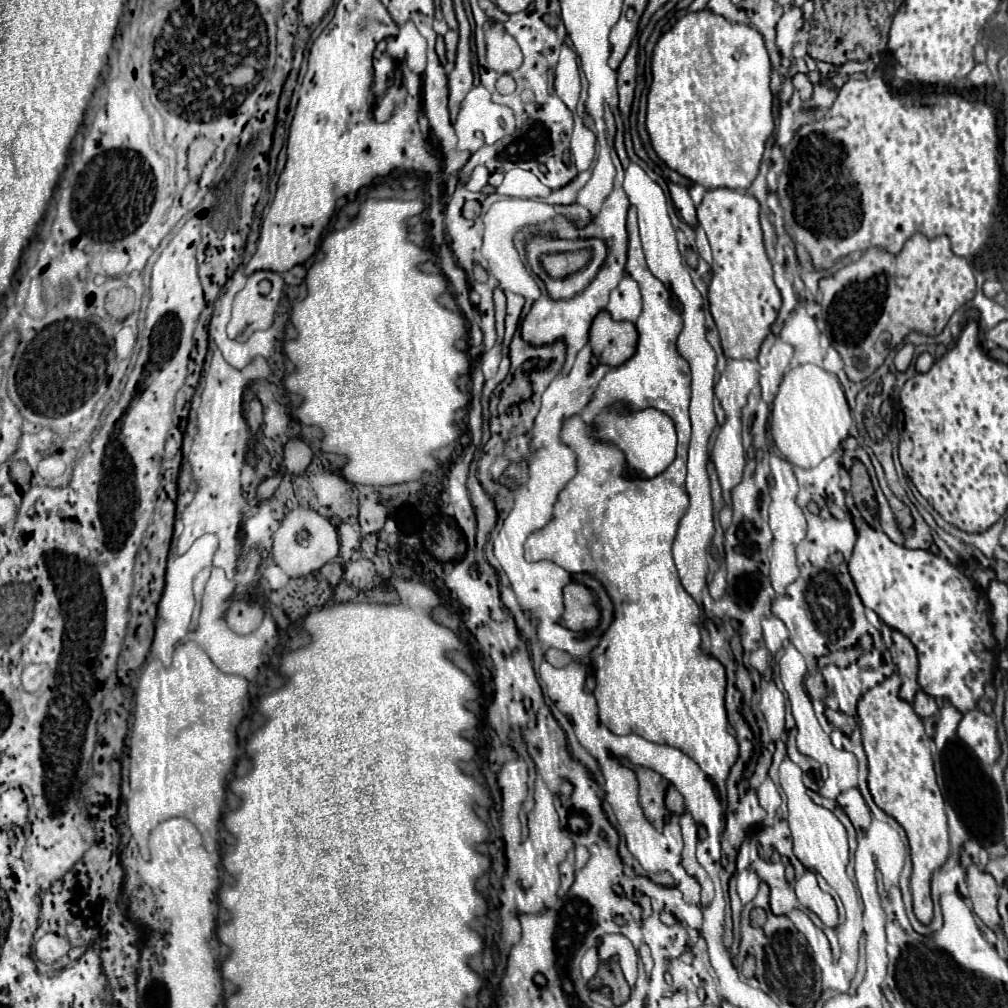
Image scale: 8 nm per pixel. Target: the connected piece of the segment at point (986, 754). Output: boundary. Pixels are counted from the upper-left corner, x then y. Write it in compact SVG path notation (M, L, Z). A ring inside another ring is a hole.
M980 709L964 713L958 725L958 737L978 755L982 763L994 763L1000 757L996 721Z

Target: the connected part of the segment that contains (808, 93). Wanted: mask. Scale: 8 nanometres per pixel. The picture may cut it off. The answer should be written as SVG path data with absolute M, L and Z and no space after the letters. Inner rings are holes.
M796 73L796 75L792 77L792 85L794 85L794 89L800 93L800 99L802 99L802 101L810 101L810 99L812 99L812 83L810 83L808 75Z

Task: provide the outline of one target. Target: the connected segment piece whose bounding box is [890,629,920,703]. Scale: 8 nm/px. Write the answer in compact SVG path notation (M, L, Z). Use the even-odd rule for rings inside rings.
M892 631L892 661L898 667L898 675L902 679L900 687L900 697L908 703L912 703L916 691L920 689L918 685L918 659L916 659L916 649L908 637L904 637L900 631Z

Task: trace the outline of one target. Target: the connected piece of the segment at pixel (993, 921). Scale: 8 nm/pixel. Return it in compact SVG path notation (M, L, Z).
M976 863L968 865L966 875L968 875L970 903L974 907L974 913L988 927L1000 925L1000 913L996 909L996 905L998 905L998 885L996 885L994 877L990 873L982 871Z

